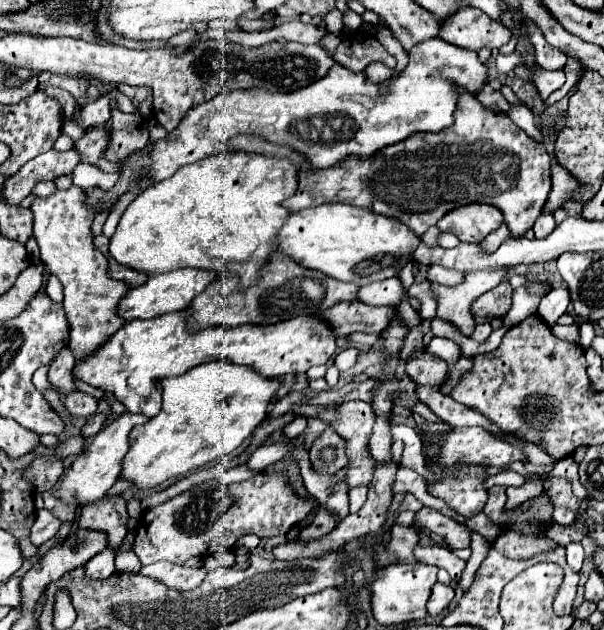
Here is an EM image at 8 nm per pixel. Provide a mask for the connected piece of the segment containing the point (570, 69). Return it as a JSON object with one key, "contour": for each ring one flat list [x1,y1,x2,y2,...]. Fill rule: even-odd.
{"contour":[[569,58,563,68,566,75,566,83,558,90,554,91,546,100,546,106,550,106,559,99,565,97,569,91,578,83,582,64,575,58]]}

